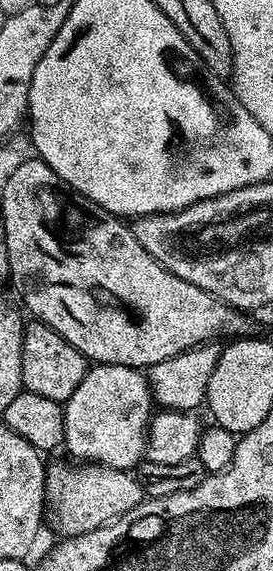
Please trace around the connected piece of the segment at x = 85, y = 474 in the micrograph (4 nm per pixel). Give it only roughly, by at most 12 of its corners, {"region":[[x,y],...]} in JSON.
{"region":[[50,461],[45,504],[65,538],[147,497],[130,471]]}

